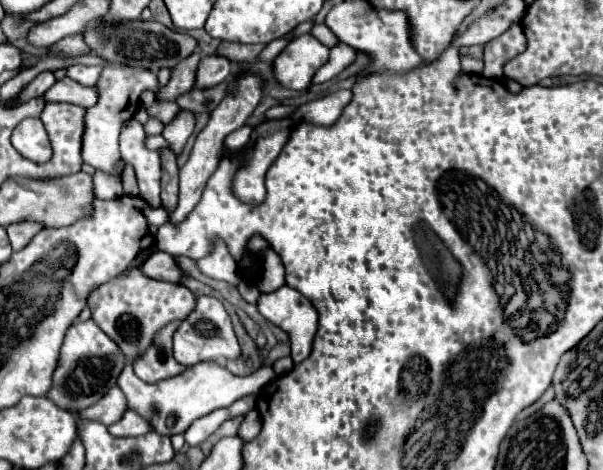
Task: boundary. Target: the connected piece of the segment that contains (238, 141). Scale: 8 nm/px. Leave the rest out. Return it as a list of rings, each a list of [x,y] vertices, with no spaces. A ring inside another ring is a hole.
[[[250,126],[238,128],[238,130],[230,132],[230,136],[226,136],[224,144],[226,144],[230,150],[240,150],[240,148],[244,148],[244,146],[250,142],[250,134],[252,134],[252,128],[250,128]]]

